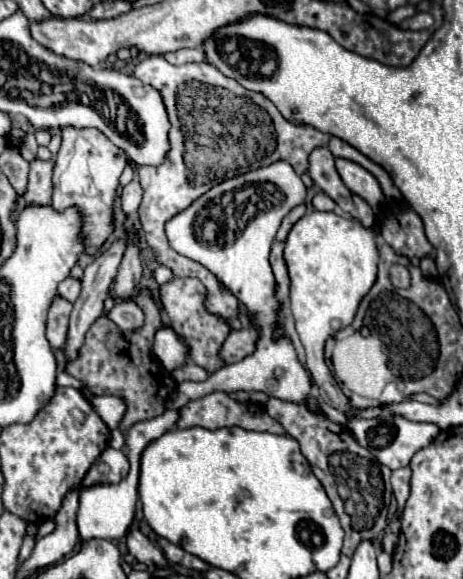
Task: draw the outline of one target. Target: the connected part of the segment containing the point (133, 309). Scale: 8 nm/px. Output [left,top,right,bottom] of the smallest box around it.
[107,301,143,331]

